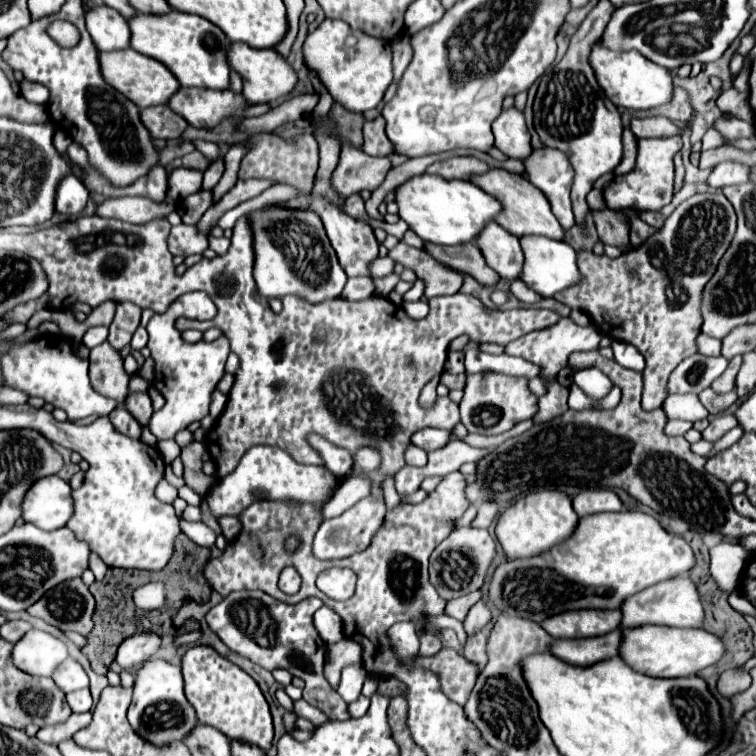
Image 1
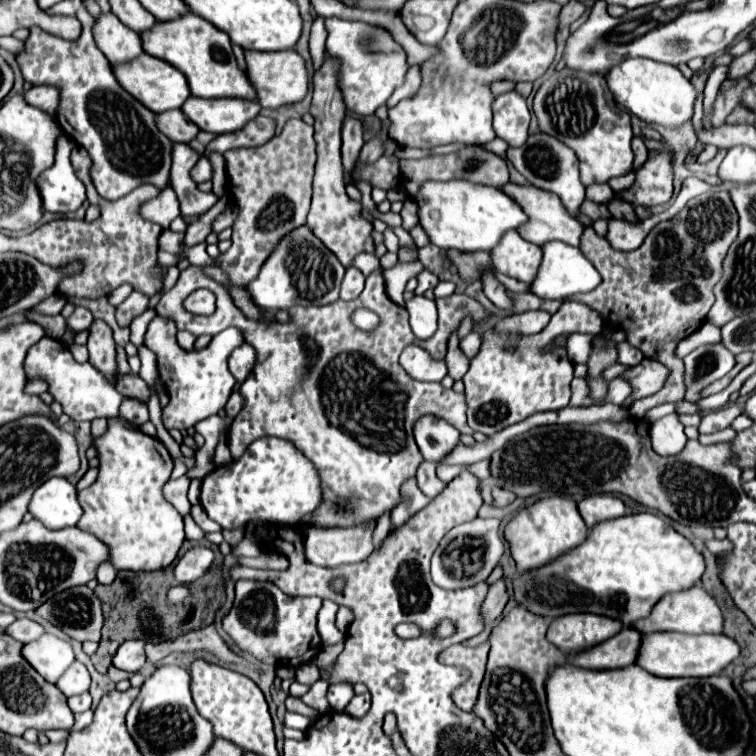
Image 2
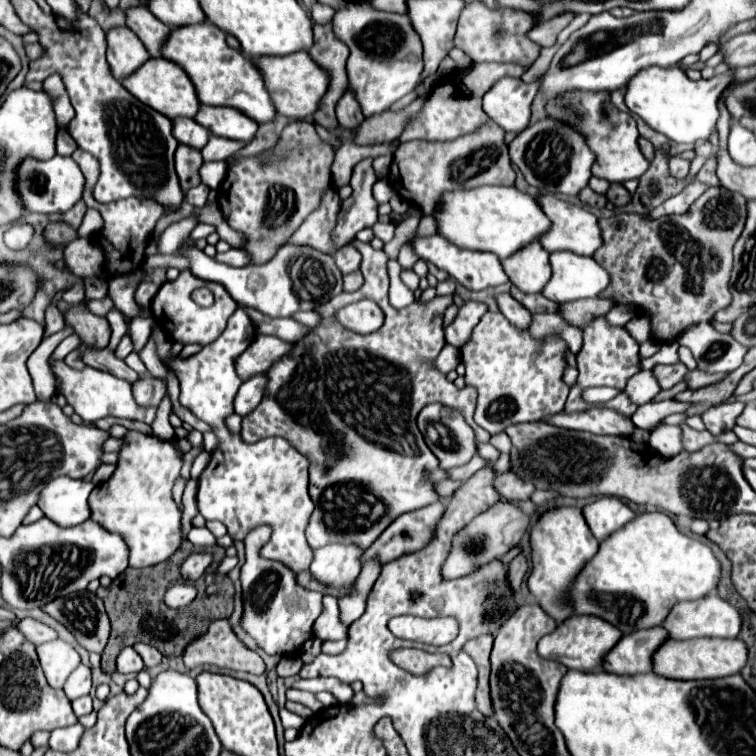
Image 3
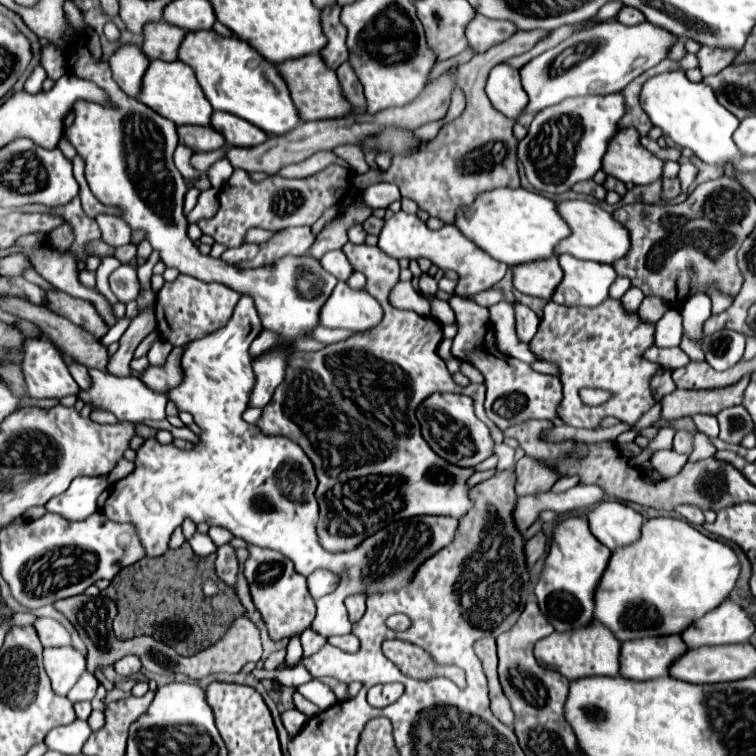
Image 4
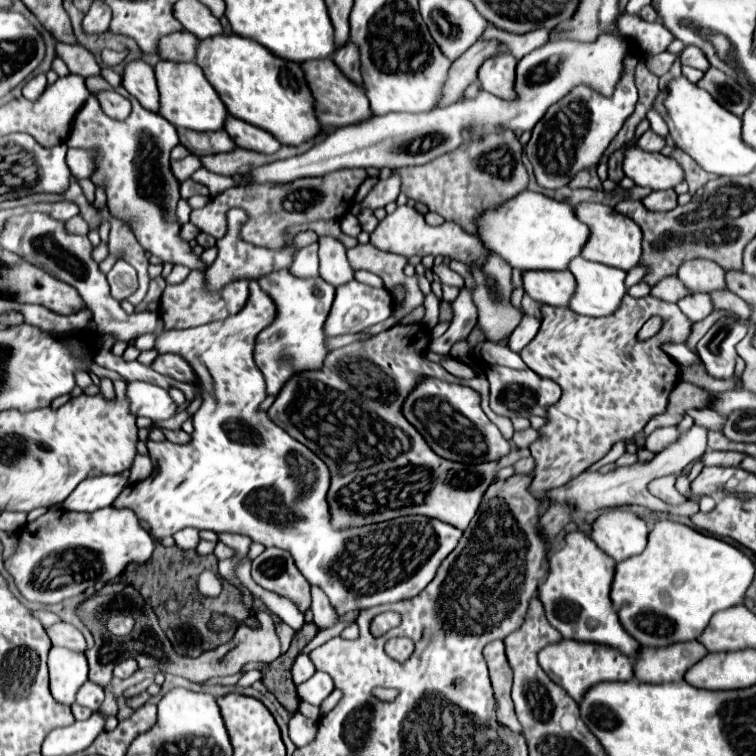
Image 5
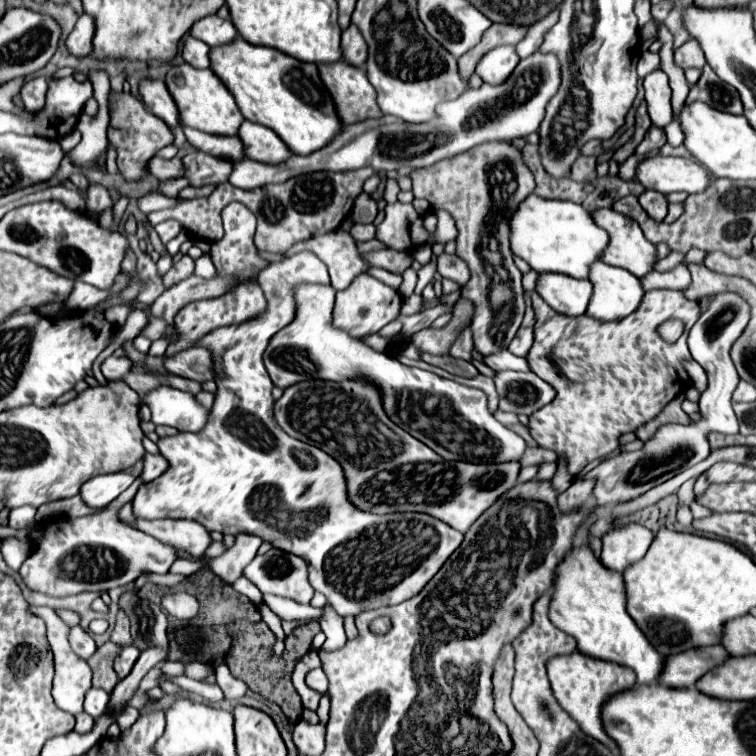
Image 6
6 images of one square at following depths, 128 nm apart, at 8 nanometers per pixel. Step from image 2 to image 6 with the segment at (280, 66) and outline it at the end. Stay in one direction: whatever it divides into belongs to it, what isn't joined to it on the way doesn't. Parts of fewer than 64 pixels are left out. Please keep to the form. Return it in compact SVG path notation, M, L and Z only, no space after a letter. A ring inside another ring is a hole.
M320 64L320 76L344 116L344 124L358 124L368 118L384 116L376 104L376 90L372 88L364 68L346 64Z

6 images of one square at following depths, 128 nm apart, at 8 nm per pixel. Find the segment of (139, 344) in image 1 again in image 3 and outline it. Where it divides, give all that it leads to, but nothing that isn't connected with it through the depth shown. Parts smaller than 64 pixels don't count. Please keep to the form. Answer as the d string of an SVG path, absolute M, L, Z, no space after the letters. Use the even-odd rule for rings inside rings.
M134 270L134 272L128 272L128 274L122 274L122 276L114 276L108 280L108 286L110 286L110 298L114 302L114 306L128 318L140 314L140 308L134 300L134 292L138 288L138 282L142 278L142 270Z

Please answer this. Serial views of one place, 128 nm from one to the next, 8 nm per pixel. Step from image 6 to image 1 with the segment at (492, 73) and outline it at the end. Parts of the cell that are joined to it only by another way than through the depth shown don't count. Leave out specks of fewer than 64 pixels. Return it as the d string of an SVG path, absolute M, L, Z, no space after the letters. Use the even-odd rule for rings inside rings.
M516 106L502 110L502 114L492 124L492 132L496 138L496 148L502 150L506 156L520 160L528 156L528 152L532 152L524 112Z

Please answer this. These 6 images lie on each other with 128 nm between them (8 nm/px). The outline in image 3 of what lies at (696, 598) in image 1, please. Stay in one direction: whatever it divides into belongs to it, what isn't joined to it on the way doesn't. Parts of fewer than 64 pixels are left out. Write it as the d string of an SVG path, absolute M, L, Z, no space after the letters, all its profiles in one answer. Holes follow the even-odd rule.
M716 592L704 600L694 600L694 602L684 602L676 604L672 608L672 616L664 622L664 628L668 628L668 634L674 640L690 640L690 638L738 638L742 630L742 616L740 612L726 600L722 600Z

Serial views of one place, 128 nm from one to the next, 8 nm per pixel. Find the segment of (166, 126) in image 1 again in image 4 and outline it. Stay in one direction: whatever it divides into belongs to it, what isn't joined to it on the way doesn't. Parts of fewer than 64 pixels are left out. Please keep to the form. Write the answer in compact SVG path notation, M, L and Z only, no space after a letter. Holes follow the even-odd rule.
M178 126L180 144L186 144L192 152L214 152L226 146L226 140L214 128L196 128L196 126Z

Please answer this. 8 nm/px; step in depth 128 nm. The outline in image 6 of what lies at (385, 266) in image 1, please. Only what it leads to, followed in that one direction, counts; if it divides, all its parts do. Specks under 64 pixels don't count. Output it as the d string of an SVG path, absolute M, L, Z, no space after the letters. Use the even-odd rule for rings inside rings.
M340 228L336 232L330 232L328 236L316 236L304 242L296 242L284 252L284 256L288 258L302 250L320 256L320 260L328 266L334 290L348 288L358 274L370 270L370 264L360 254L352 236Z

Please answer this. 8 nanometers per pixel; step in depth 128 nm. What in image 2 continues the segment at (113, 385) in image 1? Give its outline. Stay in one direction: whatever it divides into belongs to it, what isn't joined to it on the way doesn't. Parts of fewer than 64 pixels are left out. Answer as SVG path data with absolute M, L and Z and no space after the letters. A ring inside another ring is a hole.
M94 320L88 328L88 352L90 352L90 364L100 368L104 376L112 380L112 372L116 370L116 350L114 350L114 338L112 330L104 320Z

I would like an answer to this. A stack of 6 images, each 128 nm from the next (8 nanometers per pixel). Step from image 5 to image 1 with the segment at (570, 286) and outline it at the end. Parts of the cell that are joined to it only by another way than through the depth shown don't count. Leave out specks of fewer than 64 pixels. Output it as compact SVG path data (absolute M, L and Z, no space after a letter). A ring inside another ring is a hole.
M488 224L484 228L484 236L478 242L486 262L494 268L502 278L518 278L524 266L524 252L520 246L520 238L510 234L498 224Z

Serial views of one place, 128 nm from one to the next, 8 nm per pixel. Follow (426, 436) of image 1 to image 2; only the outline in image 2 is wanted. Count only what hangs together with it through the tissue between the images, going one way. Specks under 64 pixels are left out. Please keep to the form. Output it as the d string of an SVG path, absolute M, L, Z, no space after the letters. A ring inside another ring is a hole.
M420 416L414 424L416 444L422 456L434 464L442 462L460 444L460 432L438 416Z

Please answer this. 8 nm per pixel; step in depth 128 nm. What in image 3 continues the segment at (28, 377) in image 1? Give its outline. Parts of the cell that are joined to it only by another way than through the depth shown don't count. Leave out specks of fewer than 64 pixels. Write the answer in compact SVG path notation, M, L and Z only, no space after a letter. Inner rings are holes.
M48 304L48 308L46 308L46 336L48 334L54 334L54 332L58 332L58 330L62 330L66 324L64 324L64 318L62 318L62 314L60 314L60 310L56 308L56 304ZM64 360L54 362L54 372L60 378L60 386L58 392L66 396L68 404L76 410L78 416L82 416L82 420L86 424L92 424L100 418L106 416L116 416L116 418L130 418L130 420L140 420L146 424L152 424L156 418L156 406L142 406L136 402L134 394L132 394L132 384L128 380L116 378L108 372L96 370L96 368L84 368L84 370L72 370L64 364Z

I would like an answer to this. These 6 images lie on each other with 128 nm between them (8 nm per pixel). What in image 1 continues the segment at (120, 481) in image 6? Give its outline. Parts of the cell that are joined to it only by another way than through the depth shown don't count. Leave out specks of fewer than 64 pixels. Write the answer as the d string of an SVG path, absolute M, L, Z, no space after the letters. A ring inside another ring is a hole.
M48 476L32 484L24 498L22 518L42 530L56 530L66 526L72 518L74 502L72 488L60 476Z

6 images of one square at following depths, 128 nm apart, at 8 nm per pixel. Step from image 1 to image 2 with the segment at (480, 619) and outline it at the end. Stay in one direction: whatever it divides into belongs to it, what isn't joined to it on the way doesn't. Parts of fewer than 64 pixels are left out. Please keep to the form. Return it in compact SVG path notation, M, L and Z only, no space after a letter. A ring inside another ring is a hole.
M500 578L490 586L490 592L488 592L486 602L484 602L488 622L496 620L502 614L508 600L510 600L510 594L508 594L508 586L506 586L506 578Z

